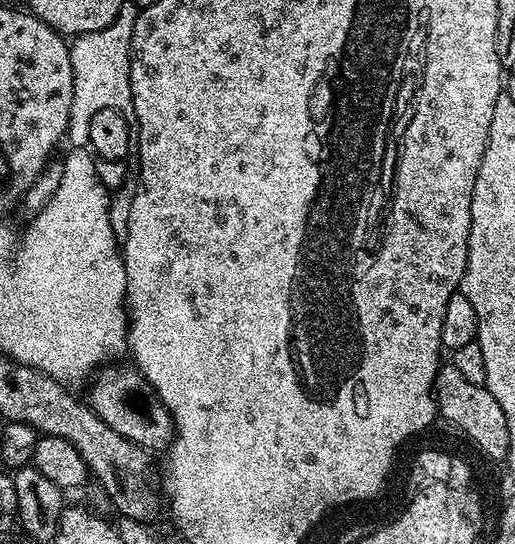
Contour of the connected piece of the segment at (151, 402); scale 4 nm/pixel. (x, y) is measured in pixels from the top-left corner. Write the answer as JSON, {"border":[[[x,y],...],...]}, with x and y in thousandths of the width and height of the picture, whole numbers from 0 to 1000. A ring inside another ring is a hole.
{"border":[[[214,667],[192,676],[173,702],[171,743],[188,767],[202,770],[217,792],[233,792],[241,807],[274,818],[285,829],[328,827],[338,813],[338,774],[330,768],[330,757],[317,748],[313,733],[299,724],[299,715],[266,676],[247,671],[227,678],[227,669]]]}

